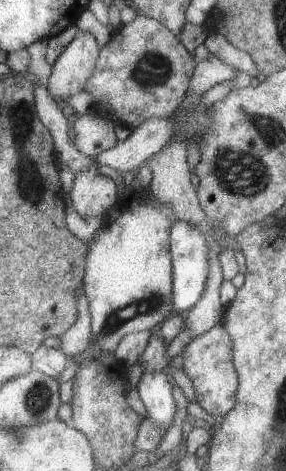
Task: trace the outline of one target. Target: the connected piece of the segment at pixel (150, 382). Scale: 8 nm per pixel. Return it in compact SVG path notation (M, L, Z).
M165 369L144 373L137 386L147 408L144 418L167 429L172 426L176 418L176 400L172 394L173 385L171 375Z

